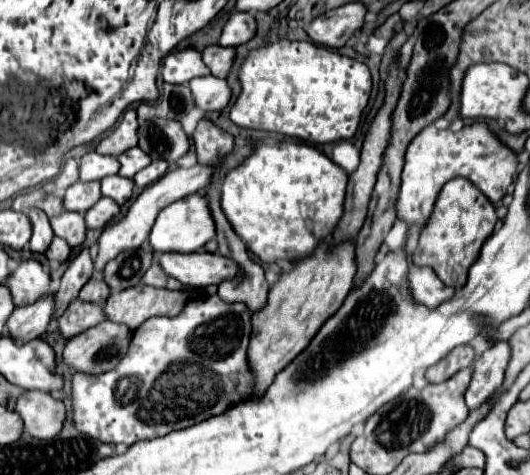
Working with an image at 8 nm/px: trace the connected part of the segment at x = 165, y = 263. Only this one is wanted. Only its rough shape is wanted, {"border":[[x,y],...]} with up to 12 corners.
{"border":[[166,252],[158,262],[186,288],[218,286],[238,264],[218,252]]}

